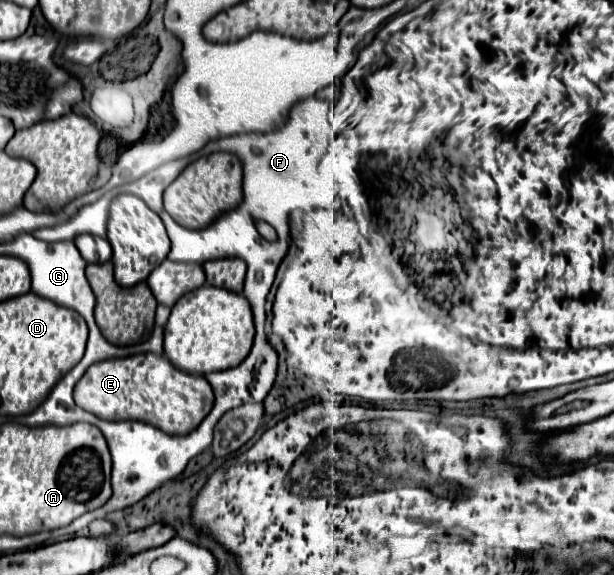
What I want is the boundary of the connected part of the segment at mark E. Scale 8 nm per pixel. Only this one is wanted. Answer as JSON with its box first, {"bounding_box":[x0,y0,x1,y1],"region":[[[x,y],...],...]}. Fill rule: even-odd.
{"bounding_box":[75,354,213,434],"region":[[[135,354],[95,362],[75,384],[75,404],[103,420],[141,420],[167,434],[189,434],[213,408],[213,390],[205,376],[175,368],[163,354]]]}

